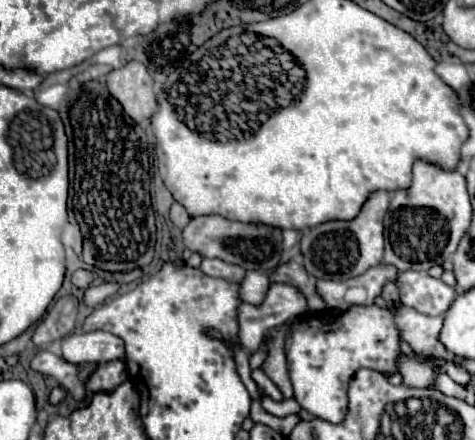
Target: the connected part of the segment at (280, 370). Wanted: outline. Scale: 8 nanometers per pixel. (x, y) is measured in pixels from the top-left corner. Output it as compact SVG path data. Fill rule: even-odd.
M278 326L270 332L270 342L268 342L268 358L262 366L262 370L268 374L268 378L280 388L284 398L292 398L292 384L288 378L286 370L286 356L284 356L284 334L286 326Z

